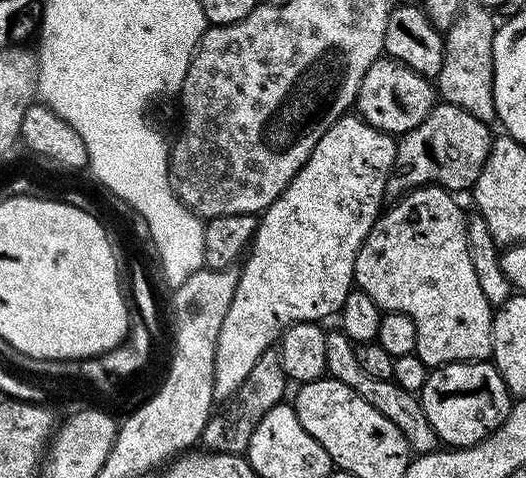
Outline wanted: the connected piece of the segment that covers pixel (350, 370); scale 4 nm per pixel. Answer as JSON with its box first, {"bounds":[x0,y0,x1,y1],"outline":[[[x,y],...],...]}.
{"bounds":[325,331,439,454],"outline":[[[340,331],[330,332],[326,336],[325,342],[327,343],[325,372],[330,378],[333,376],[335,380],[342,381],[345,385],[351,384],[352,381],[357,381],[355,391],[358,395],[364,401],[376,407],[380,413],[387,415],[387,419],[391,419],[391,423],[395,423],[395,427],[399,427],[399,431],[407,439],[410,450],[414,454],[431,453],[438,448],[439,438],[437,433],[431,427],[420,400],[414,394],[403,391],[403,387],[393,381],[380,381],[379,379],[365,377],[363,371],[355,363],[355,355],[353,354],[354,342],[350,341],[344,333]]]}

